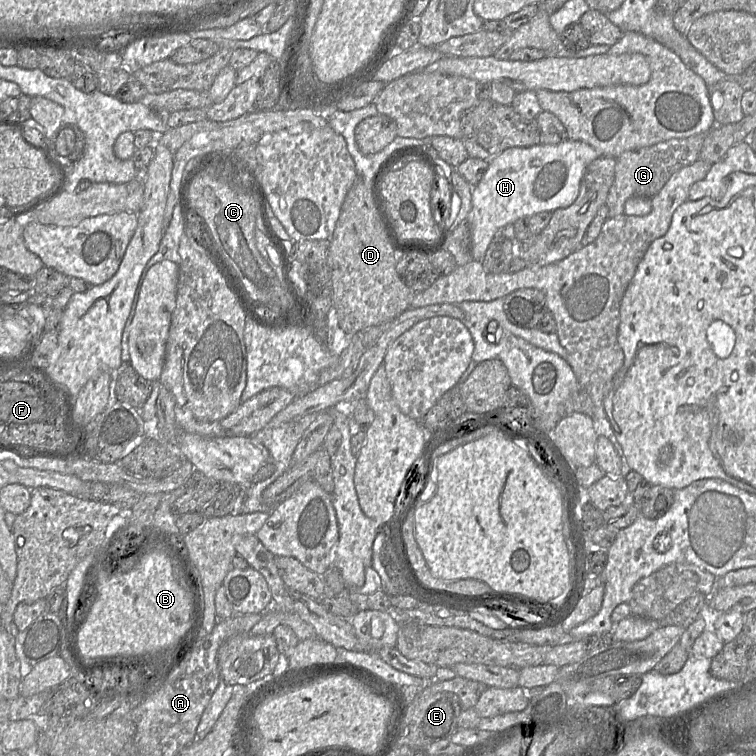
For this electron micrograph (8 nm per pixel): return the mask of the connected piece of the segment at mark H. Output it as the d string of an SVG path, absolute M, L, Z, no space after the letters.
M571 139L555 145L540 143L531 147L512 147L492 156L488 160L489 167L486 173L480 182L472 187L472 209L467 221L471 230L473 260L483 261L493 237L504 226L539 212L553 212L570 206L578 197L586 167L599 157L600 154L589 144Z

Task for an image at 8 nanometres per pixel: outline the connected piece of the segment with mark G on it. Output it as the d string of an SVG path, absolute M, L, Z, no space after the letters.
M706 134L683 139L671 139L637 150L626 151L616 158L614 182L609 190L606 206L609 218L623 215L625 202L635 196L653 197L671 176L699 159Z

